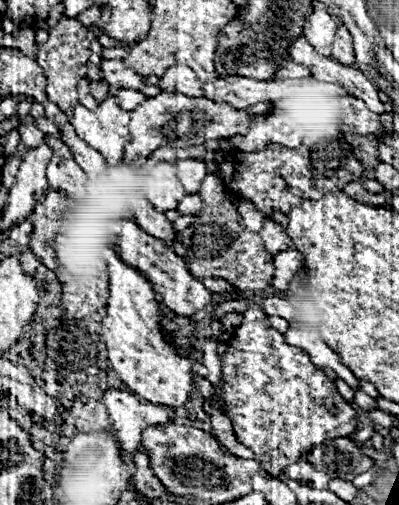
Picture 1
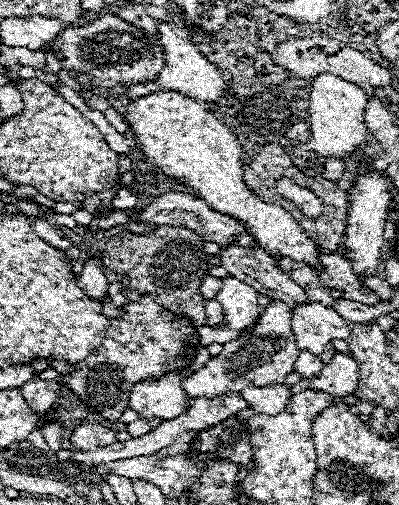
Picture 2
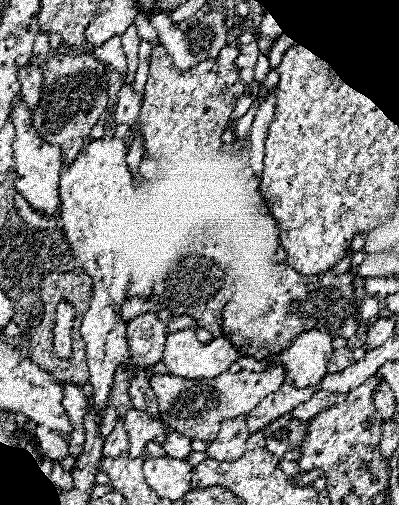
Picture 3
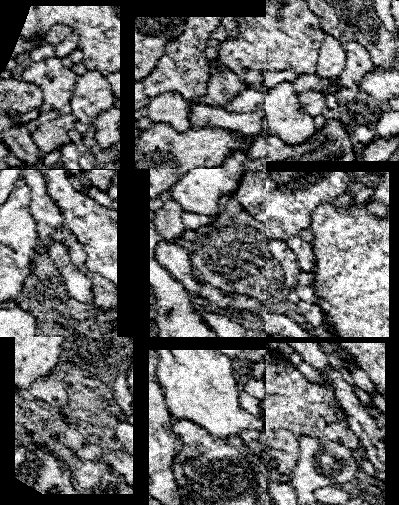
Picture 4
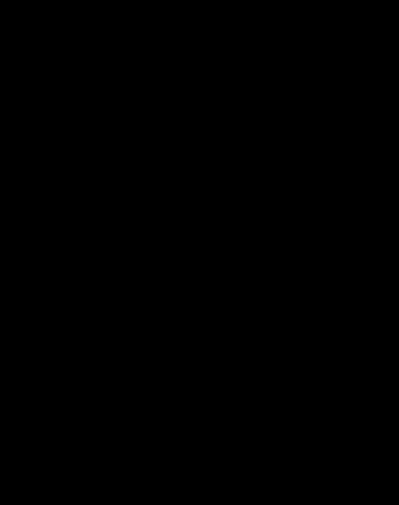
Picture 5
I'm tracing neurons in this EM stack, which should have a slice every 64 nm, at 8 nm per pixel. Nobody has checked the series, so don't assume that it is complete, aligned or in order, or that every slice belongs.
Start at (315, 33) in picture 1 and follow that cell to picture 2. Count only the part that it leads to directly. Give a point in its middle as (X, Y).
(149, 495)

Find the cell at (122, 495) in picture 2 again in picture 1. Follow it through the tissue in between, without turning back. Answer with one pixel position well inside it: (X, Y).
(342, 44)

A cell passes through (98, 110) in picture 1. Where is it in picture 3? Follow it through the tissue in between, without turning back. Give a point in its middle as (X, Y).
(140, 429)

